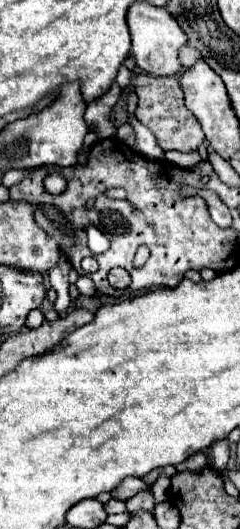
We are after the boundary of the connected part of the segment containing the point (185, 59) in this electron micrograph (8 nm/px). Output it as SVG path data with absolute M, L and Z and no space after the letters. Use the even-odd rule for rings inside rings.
M185 46L183 50L181 50L181 64L183 64L183 68L187 70L187 68L191 68L195 62L199 62L201 60L201 56L197 54L197 50L195 48L191 48L191 46Z

